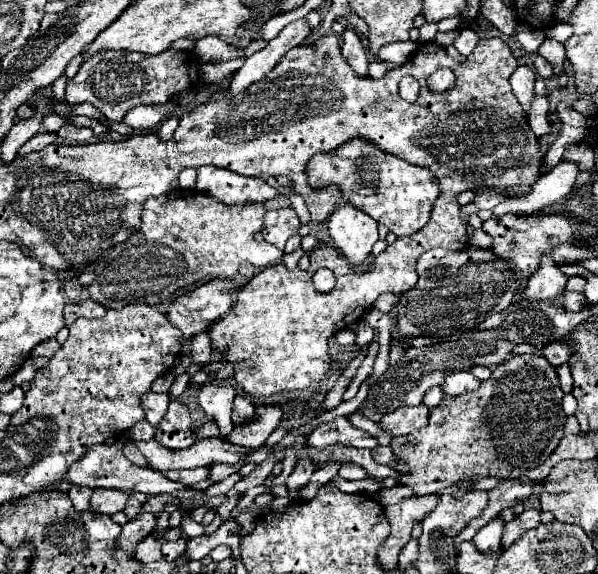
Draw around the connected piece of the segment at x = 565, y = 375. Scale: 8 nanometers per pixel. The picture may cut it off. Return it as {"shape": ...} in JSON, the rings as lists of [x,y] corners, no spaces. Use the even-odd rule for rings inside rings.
{"shape":[[[564,364],[564,366],[560,366],[556,372],[558,372],[558,376],[560,376],[560,386],[562,386],[562,390],[564,390],[564,392],[570,392],[570,390],[572,390],[572,374],[570,374],[570,366]]]}

